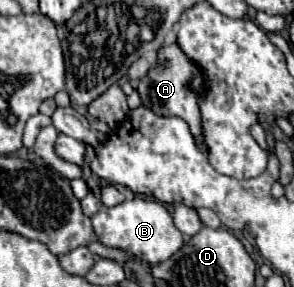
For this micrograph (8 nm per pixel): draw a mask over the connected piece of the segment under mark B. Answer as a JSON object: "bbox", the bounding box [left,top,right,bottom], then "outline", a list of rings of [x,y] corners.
{"bbox":[92,196,184,264],"outline":[[[140,196],[126,200],[114,208],[102,208],[92,216],[92,226],[96,238],[102,244],[126,250],[148,264],[164,262],[184,246],[184,236],[174,226],[172,214],[158,200],[148,200]]]}

